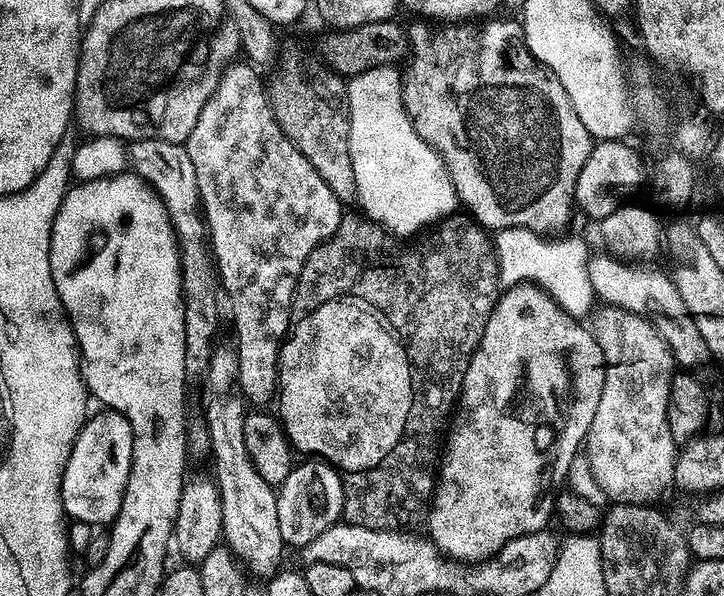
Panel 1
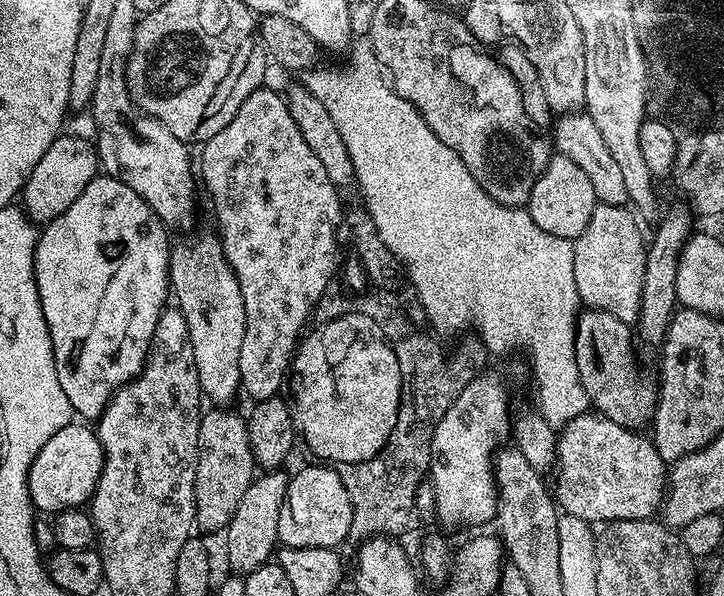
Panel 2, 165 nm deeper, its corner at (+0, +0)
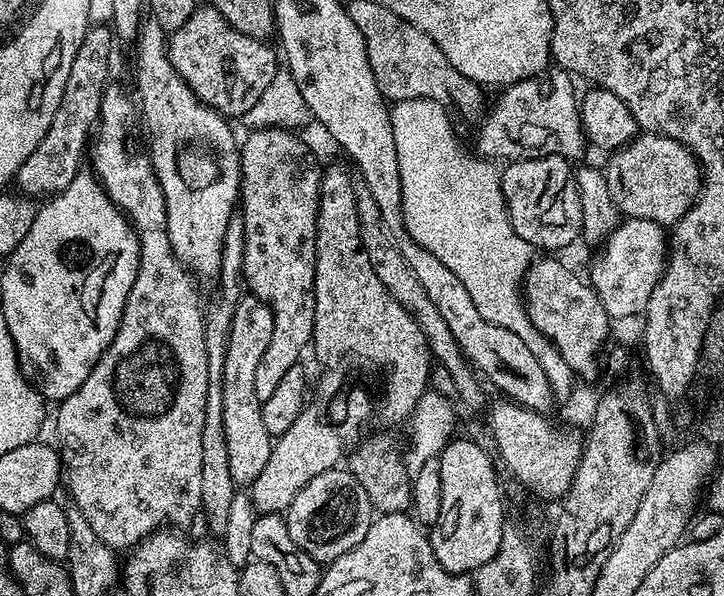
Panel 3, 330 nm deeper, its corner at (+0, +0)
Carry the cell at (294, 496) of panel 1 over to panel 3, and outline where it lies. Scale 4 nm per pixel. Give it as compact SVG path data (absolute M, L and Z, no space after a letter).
M339 466L318 474L294 498L286 513L290 538L298 542L310 558L327 566L342 554L354 550L370 530L374 519L374 509L362 482L351 471Z

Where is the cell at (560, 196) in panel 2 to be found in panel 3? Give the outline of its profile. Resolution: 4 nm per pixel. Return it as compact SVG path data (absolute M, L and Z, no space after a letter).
M539 156L533 160L519 159L502 172L504 201L516 233L533 249L564 248L576 240L585 227L574 168L563 156Z

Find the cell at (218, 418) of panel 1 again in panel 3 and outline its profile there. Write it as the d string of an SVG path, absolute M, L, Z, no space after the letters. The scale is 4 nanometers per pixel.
M155 18L149 19L139 29L138 37L138 56L136 58L136 82L140 86L140 98L144 102L142 104L142 120L148 123L148 132L152 135L152 152L150 151L150 159L153 167L156 170L156 176L160 179L160 189L164 194L164 201L166 202L166 212L168 214L168 237L172 243L174 250L181 264L188 269L189 272L200 276L212 276L212 278L219 277L220 267L222 266L222 254L224 250L224 239L226 232L230 226L230 222L234 218L235 210L238 208L238 201L240 197L240 154L241 149L238 147L238 140L236 144L236 136L232 133L232 128L227 119L221 116L215 108L210 108L205 104L200 103L200 100L194 94L194 90L189 86L187 81L180 76L178 70L172 65L172 57L170 55L170 36L164 31L164 28L156 21Z

